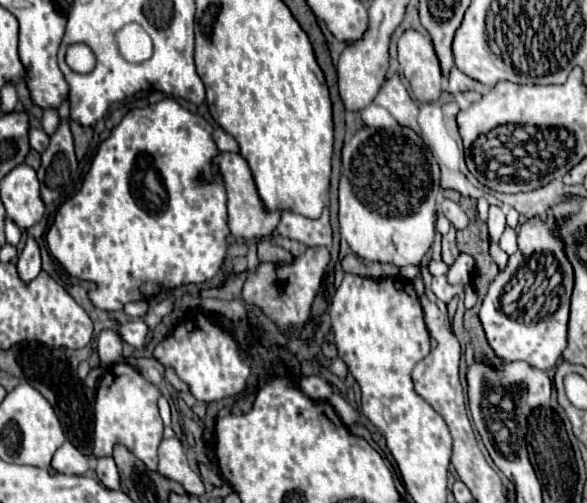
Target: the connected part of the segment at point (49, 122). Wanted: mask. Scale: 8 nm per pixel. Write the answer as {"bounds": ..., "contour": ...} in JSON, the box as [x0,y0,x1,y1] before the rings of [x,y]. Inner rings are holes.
{"bounds":[43,108,59,134],"contour":[[[47,108],[43,112],[43,128],[47,134],[53,134],[57,130],[57,122],[59,122],[59,114],[55,108]]]}

